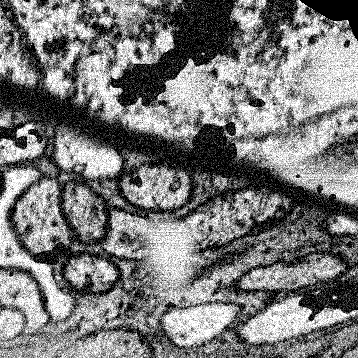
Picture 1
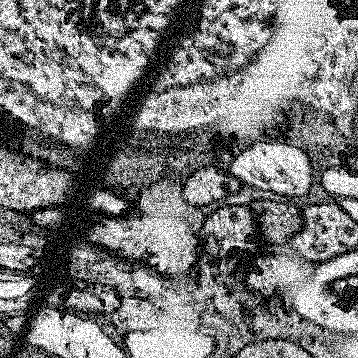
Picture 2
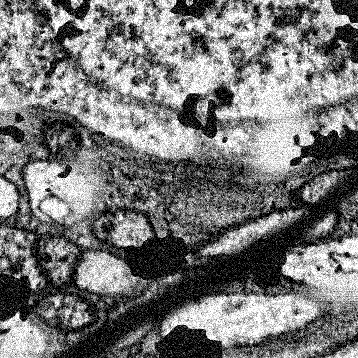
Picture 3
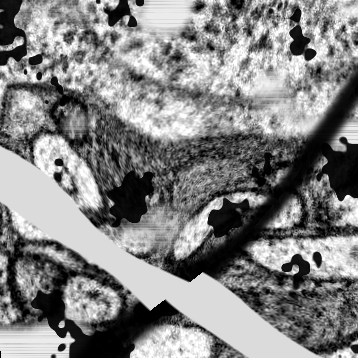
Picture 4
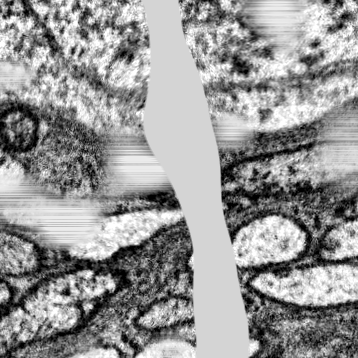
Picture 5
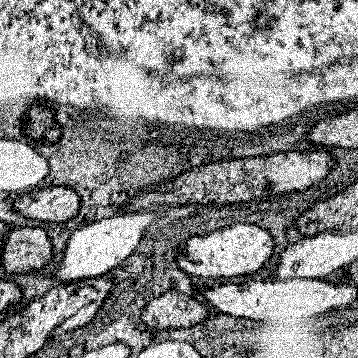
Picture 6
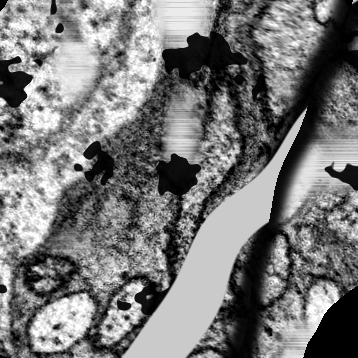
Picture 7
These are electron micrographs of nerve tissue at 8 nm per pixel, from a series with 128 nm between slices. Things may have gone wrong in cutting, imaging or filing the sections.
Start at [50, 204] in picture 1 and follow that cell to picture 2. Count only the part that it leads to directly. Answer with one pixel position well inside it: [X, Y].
[330, 232]

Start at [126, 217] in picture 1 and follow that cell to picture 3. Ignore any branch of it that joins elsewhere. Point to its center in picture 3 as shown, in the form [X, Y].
[99, 273]

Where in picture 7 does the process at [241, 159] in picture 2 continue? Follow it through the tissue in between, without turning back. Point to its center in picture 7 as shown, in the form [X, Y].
[56, 327]

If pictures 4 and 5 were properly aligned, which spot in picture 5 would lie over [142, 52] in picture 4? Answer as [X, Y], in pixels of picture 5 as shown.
[88, 65]

